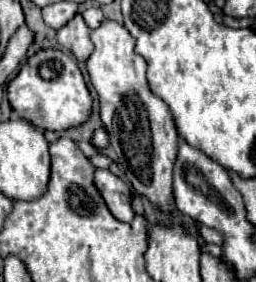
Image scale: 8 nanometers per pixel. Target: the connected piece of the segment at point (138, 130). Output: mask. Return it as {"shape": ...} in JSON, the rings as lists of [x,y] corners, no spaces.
{"shape":[[[104,20],[96,30],[90,32],[90,40],[94,42],[94,52],[86,60],[86,68],[90,74],[90,82],[98,92],[100,98],[100,118],[102,124],[108,130],[110,144],[118,154],[118,164],[122,166],[126,178],[134,186],[138,194],[144,194],[150,202],[158,204],[164,212],[174,208],[172,198],[172,164],[176,160],[178,150],[178,134],[176,124],[172,122],[172,112],[168,106],[164,106],[162,98],[156,98],[152,90],[148,90],[148,78],[146,78],[146,62],[140,58],[140,54],[134,52],[136,38],[126,30],[124,24],[116,20]]]}

